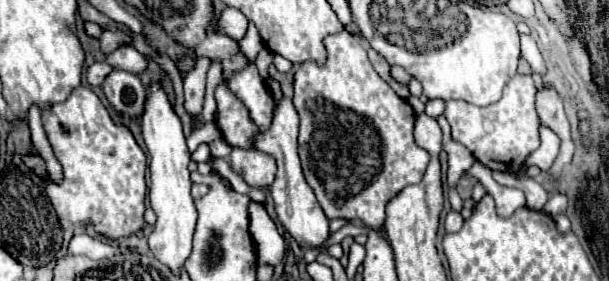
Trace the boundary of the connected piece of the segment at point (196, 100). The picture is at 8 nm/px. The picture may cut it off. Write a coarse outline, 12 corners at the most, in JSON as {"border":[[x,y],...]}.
{"border":[[209,58],[183,78],[185,110],[195,116],[203,110],[205,74]]}

